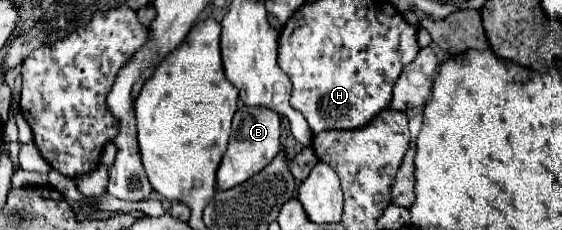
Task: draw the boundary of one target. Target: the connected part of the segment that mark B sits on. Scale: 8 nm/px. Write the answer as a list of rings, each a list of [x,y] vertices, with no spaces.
[[[240,106],[232,120],[228,150],[216,172],[216,188],[230,190],[246,182],[250,176],[258,174],[276,156],[278,150],[280,150],[280,116],[268,108]]]

